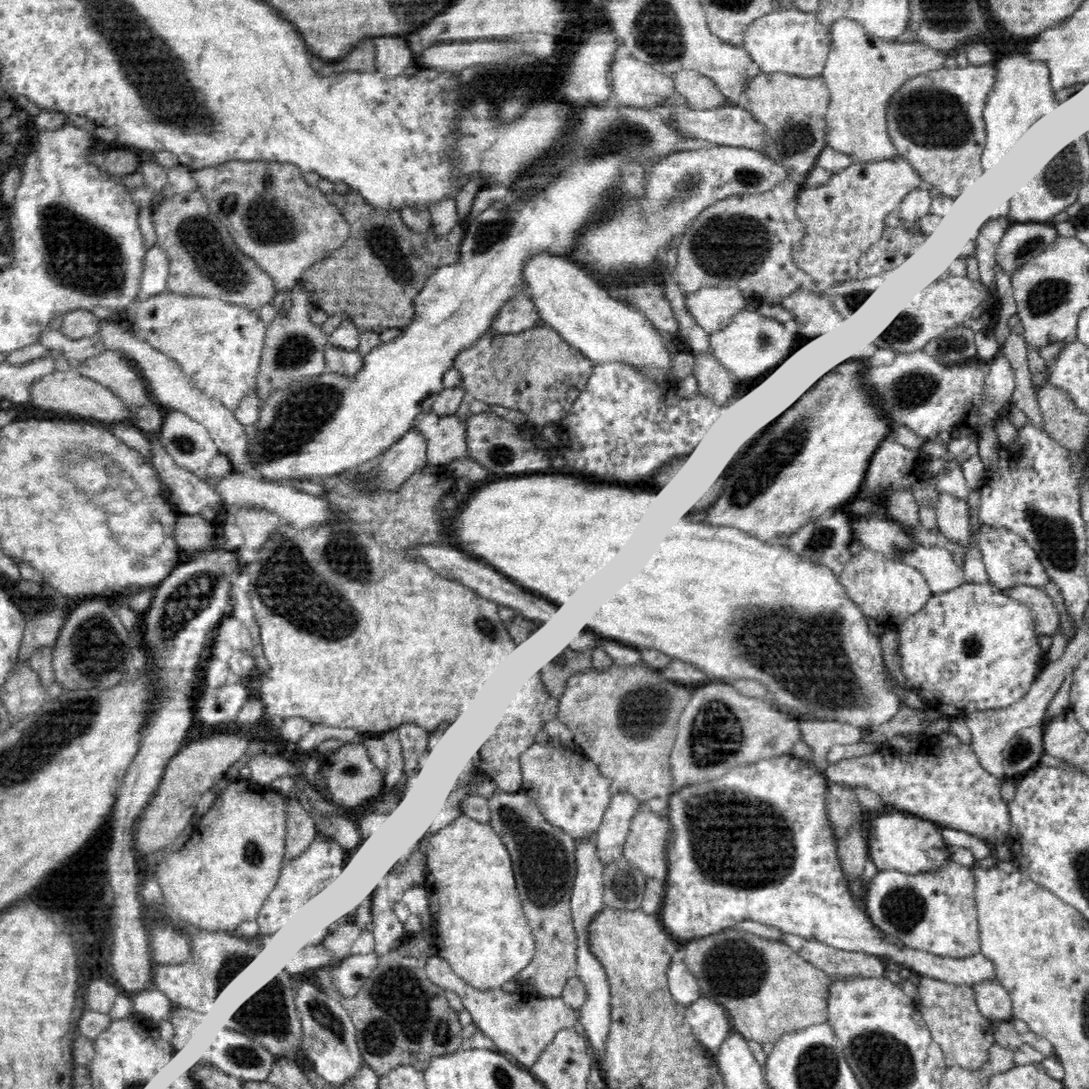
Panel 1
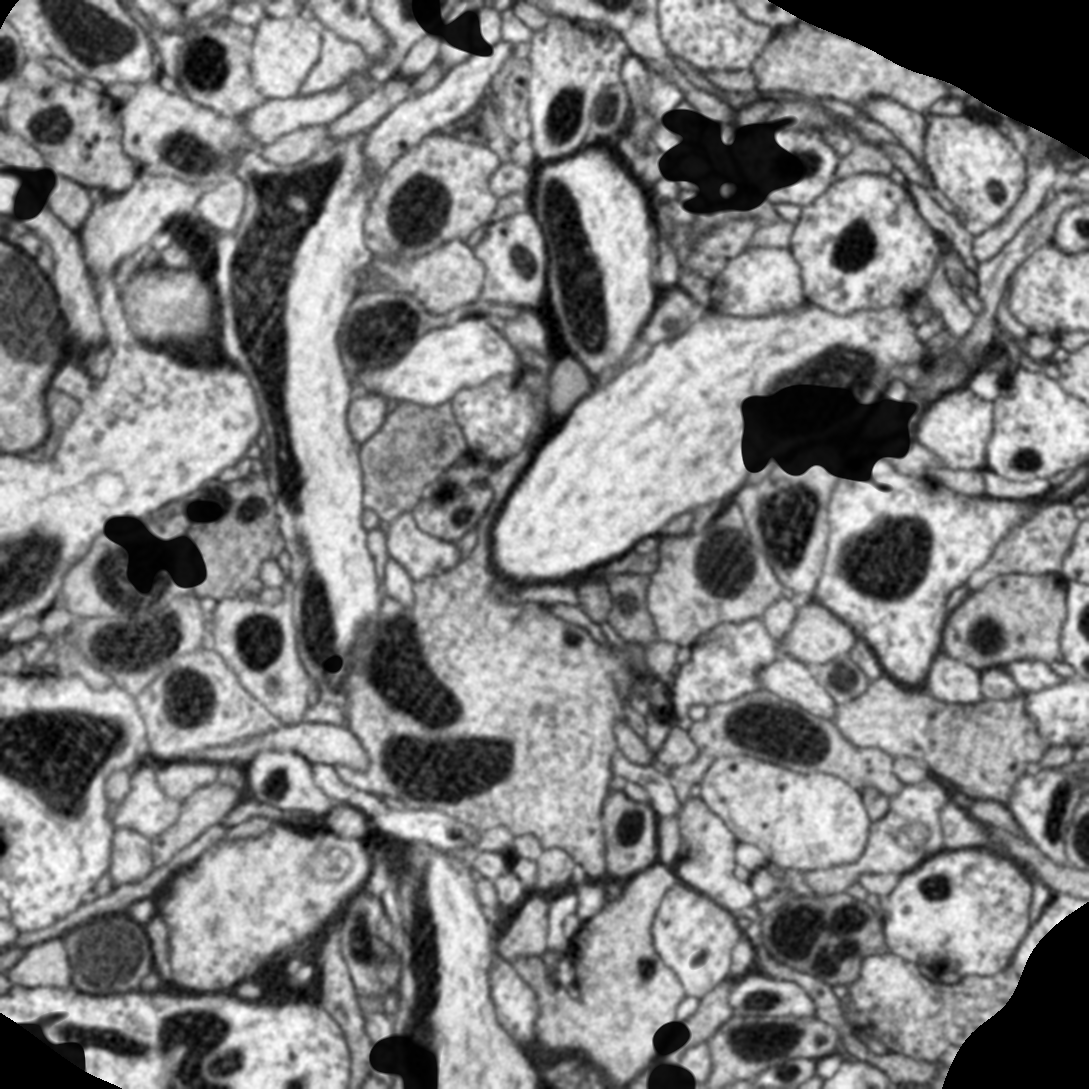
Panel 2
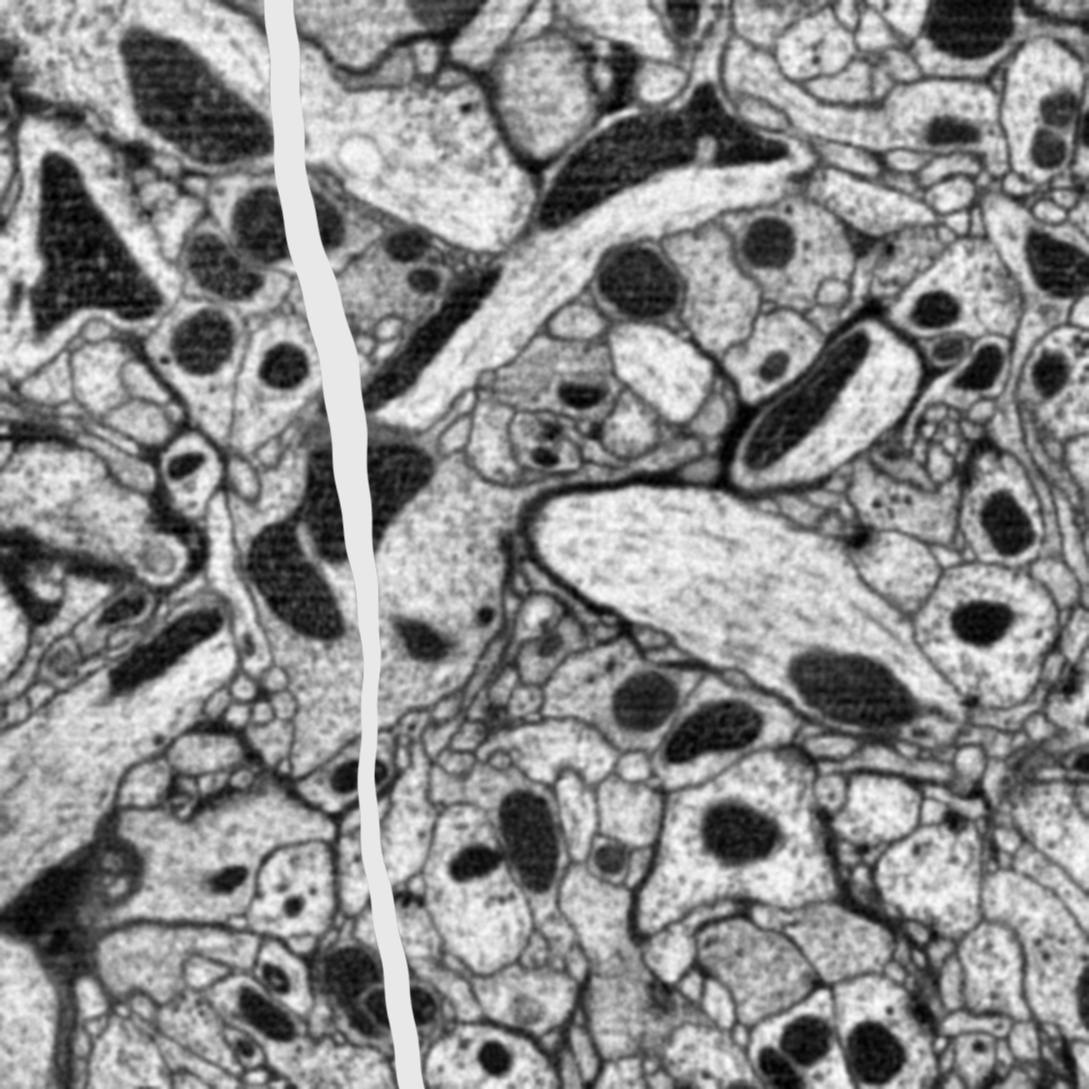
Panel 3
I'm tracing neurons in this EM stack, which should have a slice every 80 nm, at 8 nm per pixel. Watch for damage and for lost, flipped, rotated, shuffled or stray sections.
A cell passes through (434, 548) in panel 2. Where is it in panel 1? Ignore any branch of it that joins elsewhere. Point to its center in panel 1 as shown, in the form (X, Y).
(446, 440)

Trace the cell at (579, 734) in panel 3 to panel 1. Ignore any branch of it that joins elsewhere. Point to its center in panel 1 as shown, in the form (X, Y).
(571, 794)

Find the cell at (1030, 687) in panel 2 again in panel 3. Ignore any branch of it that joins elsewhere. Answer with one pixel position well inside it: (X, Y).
(717, 1002)

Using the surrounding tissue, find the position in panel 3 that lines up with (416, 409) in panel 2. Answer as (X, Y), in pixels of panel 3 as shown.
(601, 360)

